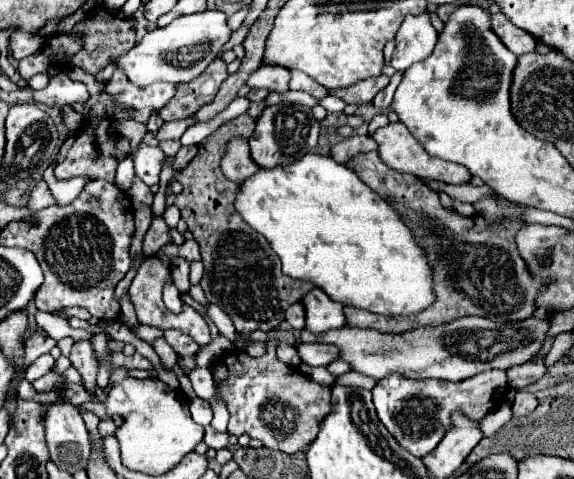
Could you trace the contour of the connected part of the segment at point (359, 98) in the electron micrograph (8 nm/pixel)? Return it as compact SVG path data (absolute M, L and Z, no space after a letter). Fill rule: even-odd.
M377 76L377 78L361 80L357 84L349 86L349 88L341 88L341 90L335 90L335 92L331 90L331 94L343 98L347 104L353 104L353 102L357 102L357 104L369 104L369 102L373 102L375 94L379 90L383 90L387 84L389 84L387 76Z

